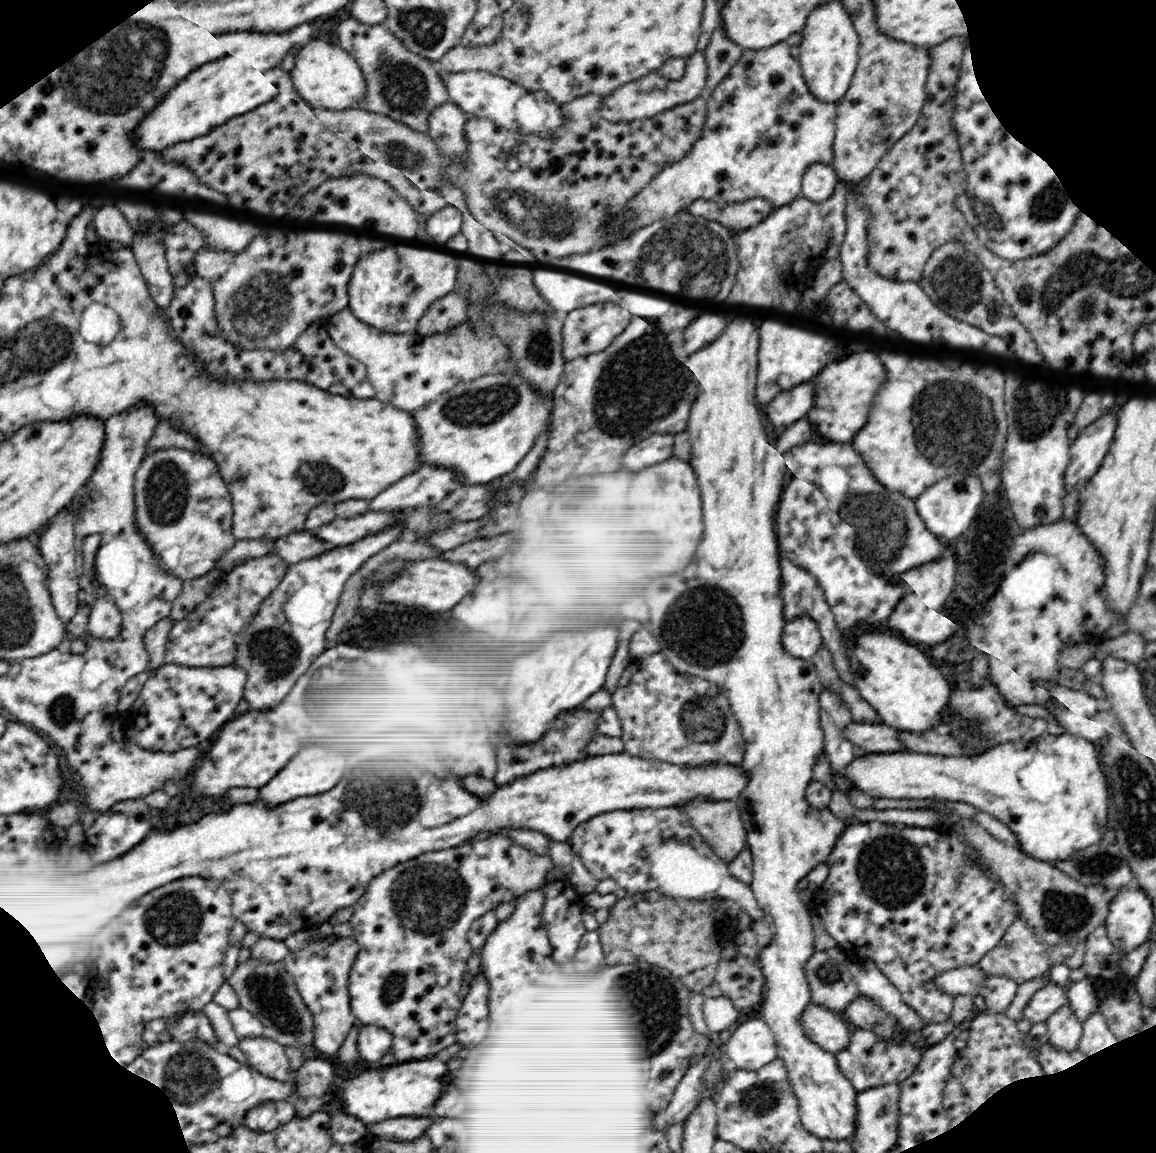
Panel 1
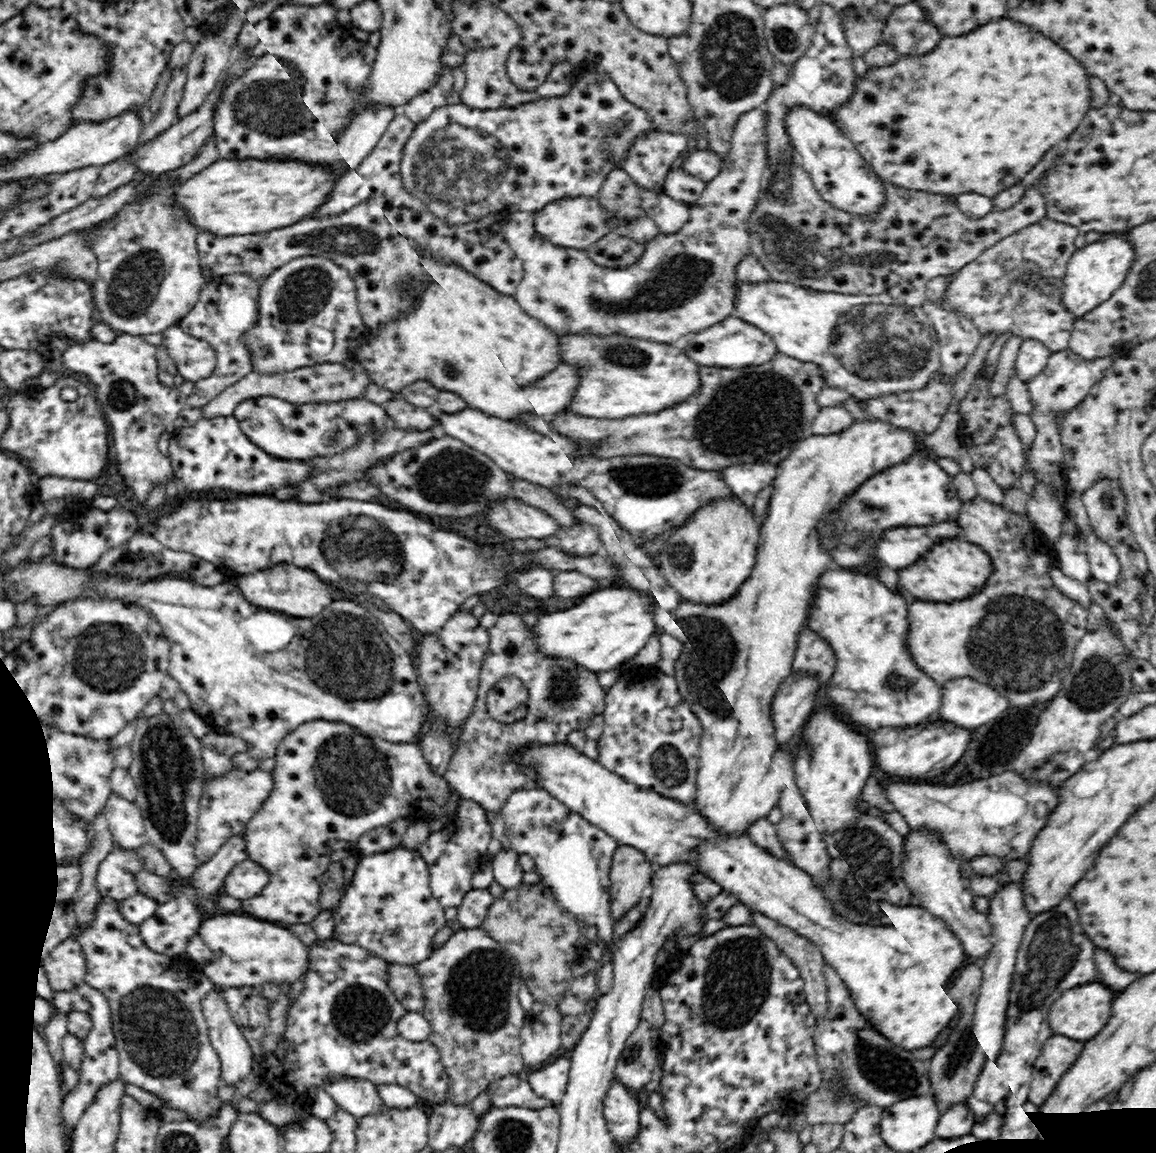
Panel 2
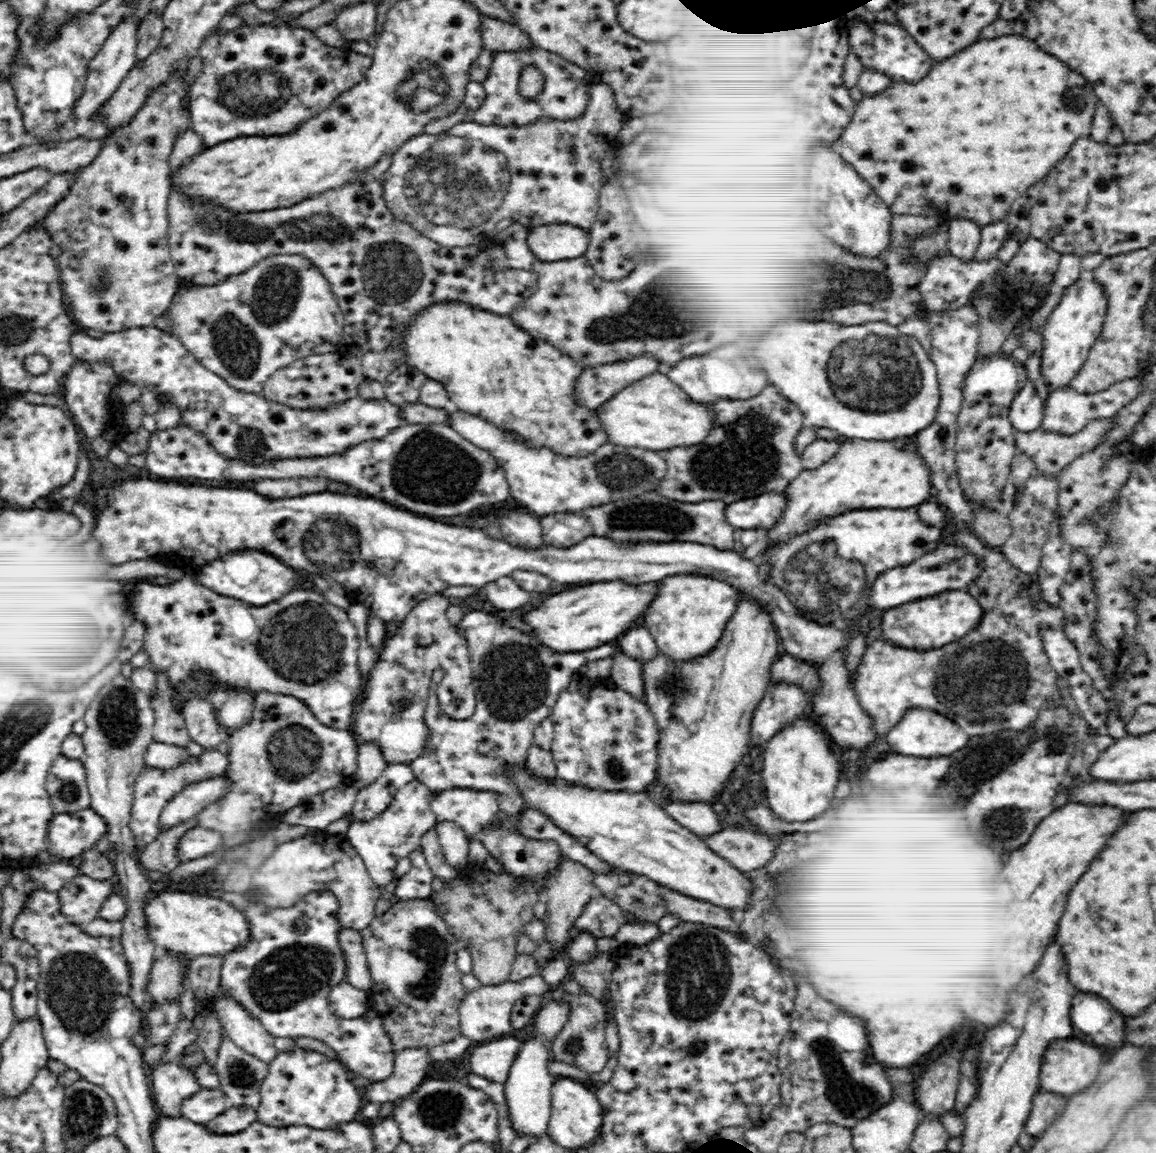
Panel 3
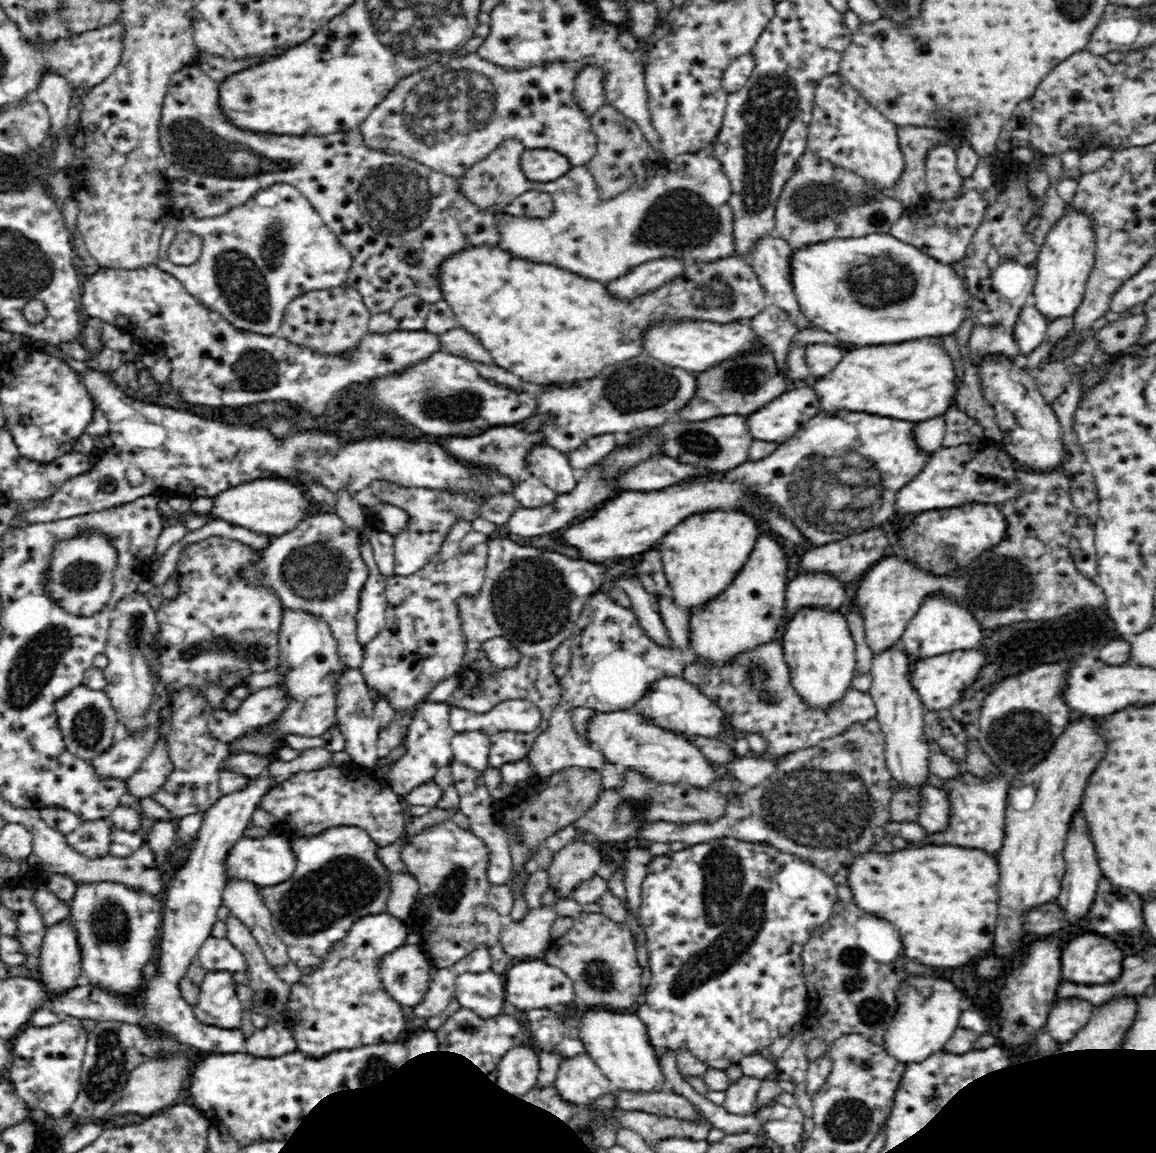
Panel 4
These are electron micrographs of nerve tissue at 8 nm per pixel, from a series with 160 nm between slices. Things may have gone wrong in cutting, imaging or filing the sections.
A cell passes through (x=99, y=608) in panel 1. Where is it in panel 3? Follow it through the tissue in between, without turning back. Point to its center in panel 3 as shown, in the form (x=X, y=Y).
(x=243, y=427)

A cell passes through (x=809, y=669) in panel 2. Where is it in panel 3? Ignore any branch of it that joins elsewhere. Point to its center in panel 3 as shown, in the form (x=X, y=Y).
(x=786, y=669)

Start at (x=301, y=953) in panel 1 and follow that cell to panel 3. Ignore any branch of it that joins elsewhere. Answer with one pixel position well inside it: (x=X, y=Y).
(x=155, y=787)

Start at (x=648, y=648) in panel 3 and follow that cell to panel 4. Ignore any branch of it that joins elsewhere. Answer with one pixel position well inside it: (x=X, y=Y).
(x=651, y=574)

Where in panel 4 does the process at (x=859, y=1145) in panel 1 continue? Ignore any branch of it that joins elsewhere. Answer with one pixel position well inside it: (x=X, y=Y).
(x=580, y=1081)

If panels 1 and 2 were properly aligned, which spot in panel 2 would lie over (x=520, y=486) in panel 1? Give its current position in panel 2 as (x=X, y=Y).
(x=597, y=434)

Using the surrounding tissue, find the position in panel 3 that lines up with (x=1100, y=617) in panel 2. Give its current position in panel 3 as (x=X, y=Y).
(x=1069, y=657)

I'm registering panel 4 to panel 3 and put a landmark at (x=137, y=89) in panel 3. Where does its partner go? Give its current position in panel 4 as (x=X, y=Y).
(x=132, y=21)

